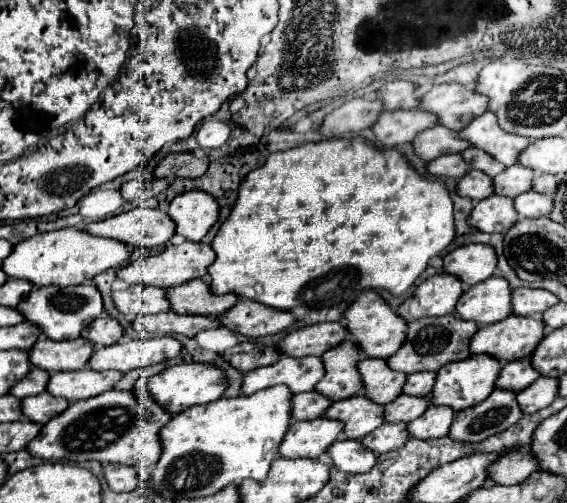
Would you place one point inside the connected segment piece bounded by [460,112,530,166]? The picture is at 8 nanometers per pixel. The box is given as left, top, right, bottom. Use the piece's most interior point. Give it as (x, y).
(484, 133)

